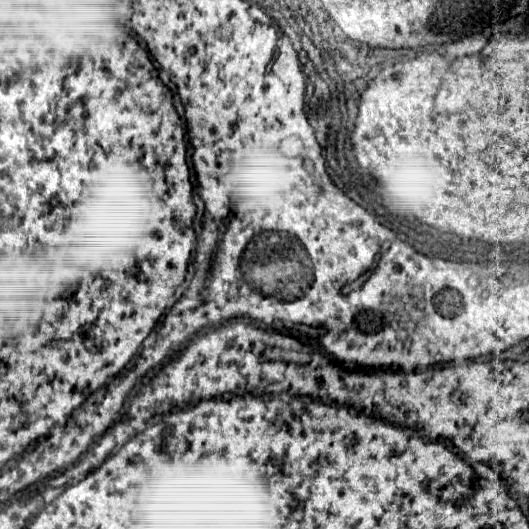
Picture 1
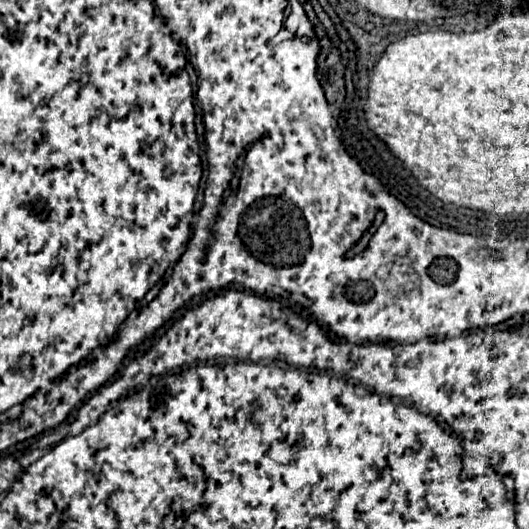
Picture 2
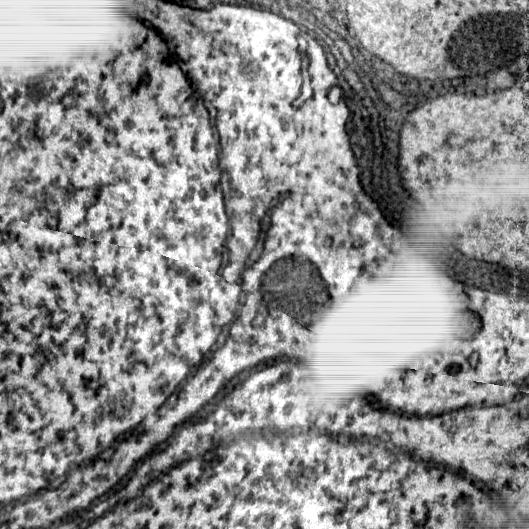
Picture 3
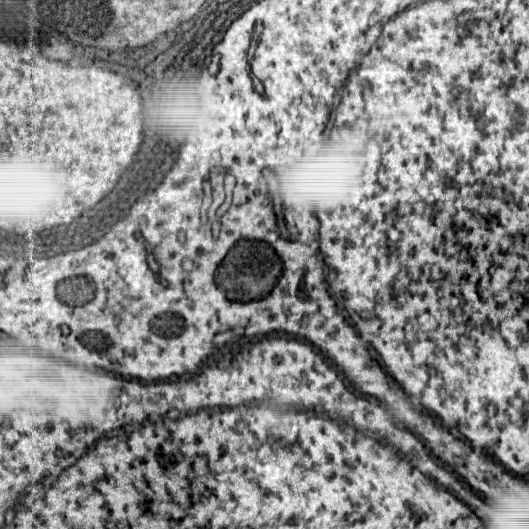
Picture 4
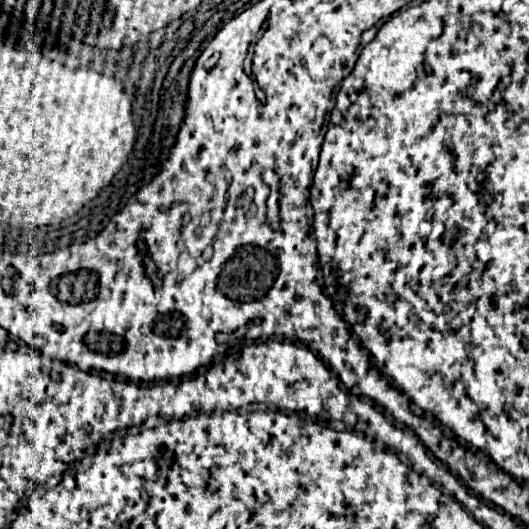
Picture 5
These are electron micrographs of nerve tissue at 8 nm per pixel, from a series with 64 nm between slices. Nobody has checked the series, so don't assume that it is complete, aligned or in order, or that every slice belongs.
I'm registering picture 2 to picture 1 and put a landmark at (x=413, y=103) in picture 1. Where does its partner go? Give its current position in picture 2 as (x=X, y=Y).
(x=417, y=74)

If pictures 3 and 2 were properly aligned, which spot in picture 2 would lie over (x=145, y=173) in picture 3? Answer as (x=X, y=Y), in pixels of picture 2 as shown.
(x=125, y=115)

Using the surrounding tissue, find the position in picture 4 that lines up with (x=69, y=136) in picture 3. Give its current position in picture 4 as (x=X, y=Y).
(x=483, y=124)

